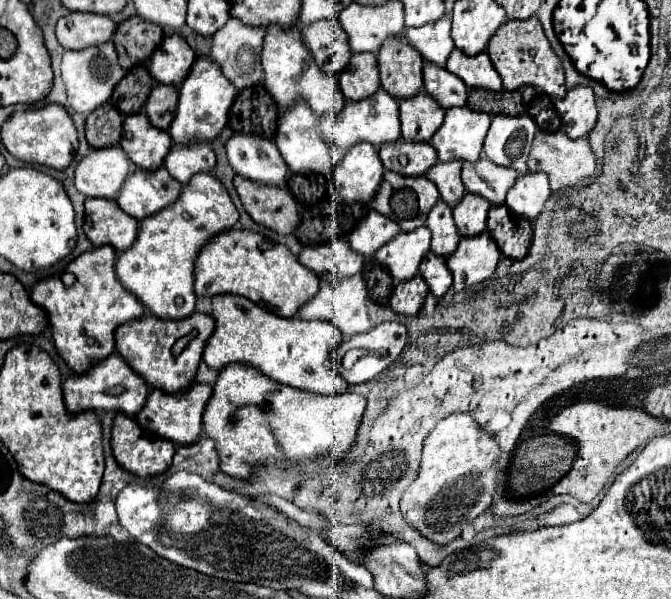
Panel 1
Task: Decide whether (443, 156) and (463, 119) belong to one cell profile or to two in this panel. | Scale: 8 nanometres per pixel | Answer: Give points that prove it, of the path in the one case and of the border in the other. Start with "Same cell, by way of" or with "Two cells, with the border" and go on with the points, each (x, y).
Same cell, by way of (448, 126)

